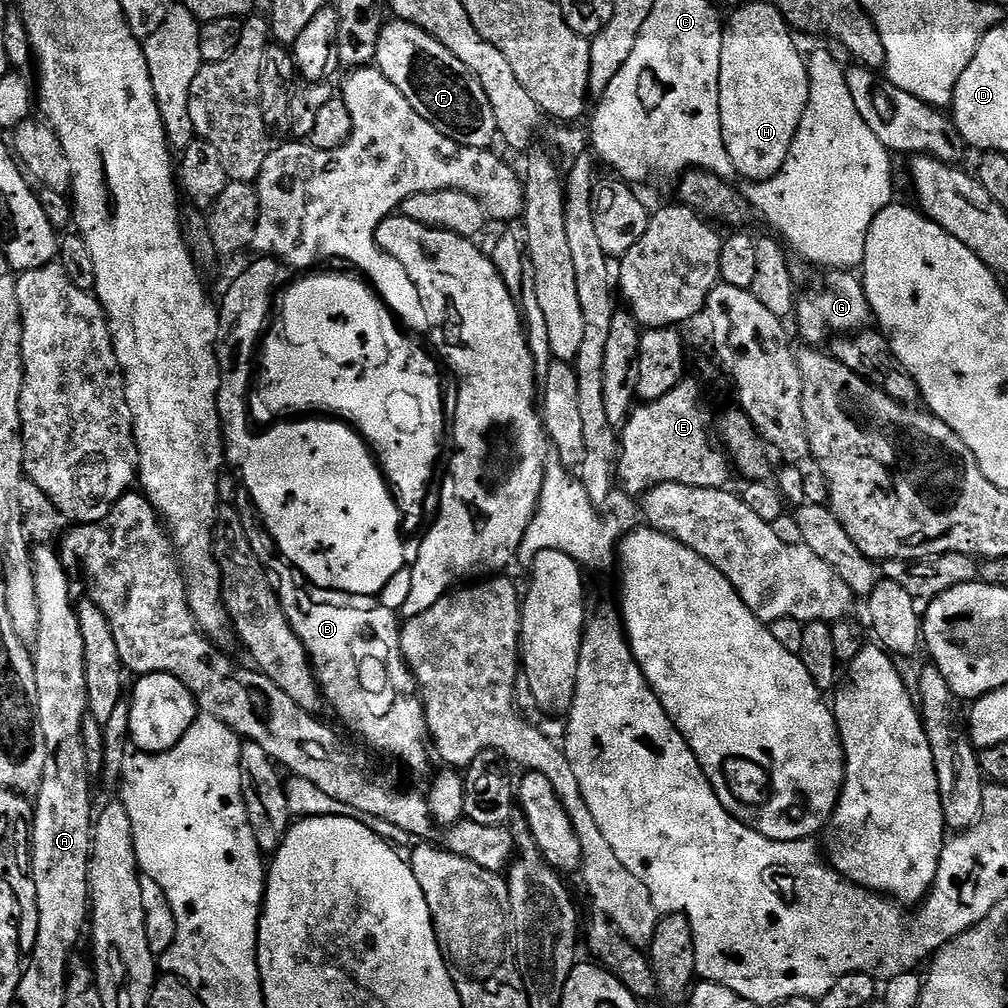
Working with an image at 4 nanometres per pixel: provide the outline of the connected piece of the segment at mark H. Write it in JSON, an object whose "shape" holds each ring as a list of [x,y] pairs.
{"shape":[[[770,2],[744,4],[729,20],[727,17],[724,24],[720,67],[722,138],[726,154],[730,154],[730,162],[736,168],[736,176],[745,176],[745,181],[768,180],[776,176],[790,154],[794,134],[798,134],[798,122],[802,122],[810,86],[806,56],[796,49],[795,38],[793,29],[784,21],[784,15]]]}

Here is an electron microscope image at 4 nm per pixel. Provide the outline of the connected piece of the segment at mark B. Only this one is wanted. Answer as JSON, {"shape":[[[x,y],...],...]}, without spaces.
{"shape":[[[288,584],[278,592],[280,605],[298,638],[304,643],[312,669],[316,671],[316,680],[322,685],[322,696],[332,703],[340,720],[352,732],[357,732],[366,743],[396,760],[401,760],[408,768],[420,772],[428,764],[430,756],[430,738],[428,726],[424,718],[424,702],[418,695],[416,679],[412,677],[411,668],[404,671],[404,682],[400,688],[400,696],[404,696],[404,708],[396,714],[388,716],[370,714],[368,698],[364,694],[364,684],[356,676],[350,642],[362,642],[370,638],[374,632],[390,630],[390,638],[394,638],[394,646],[400,646],[400,629],[402,620],[395,611],[381,606],[375,608],[343,608],[340,604],[319,604],[312,596],[307,596],[300,588]]]}

